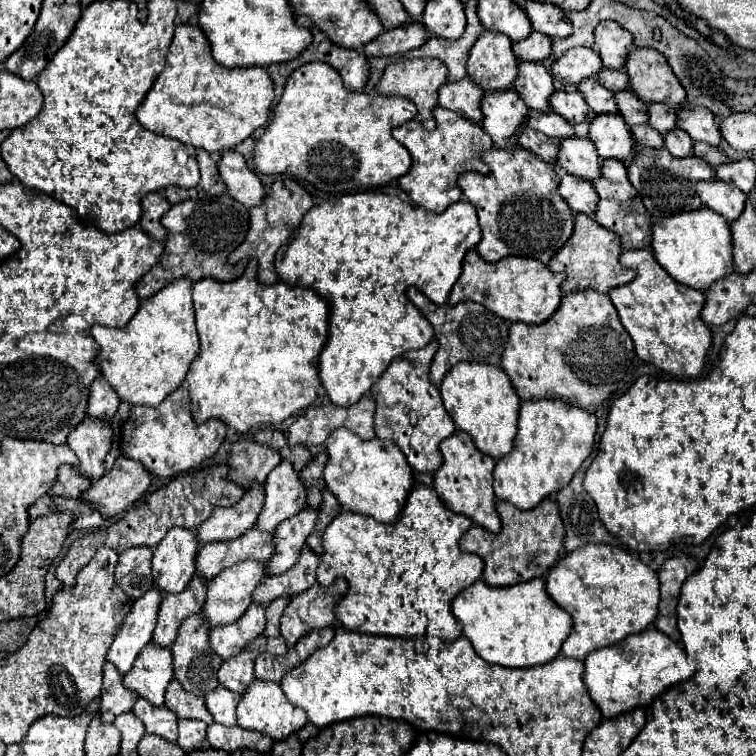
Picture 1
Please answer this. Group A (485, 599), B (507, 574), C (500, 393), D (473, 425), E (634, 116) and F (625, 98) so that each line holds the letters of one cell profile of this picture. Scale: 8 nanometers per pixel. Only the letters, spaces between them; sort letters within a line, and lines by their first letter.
A
B
C D
E F

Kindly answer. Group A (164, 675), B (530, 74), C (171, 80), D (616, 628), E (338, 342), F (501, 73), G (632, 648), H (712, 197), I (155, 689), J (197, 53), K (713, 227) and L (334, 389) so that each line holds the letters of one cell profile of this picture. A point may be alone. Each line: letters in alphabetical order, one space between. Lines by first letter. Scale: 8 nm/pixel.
A I
B
C J
D
E L
F
G
H
K

